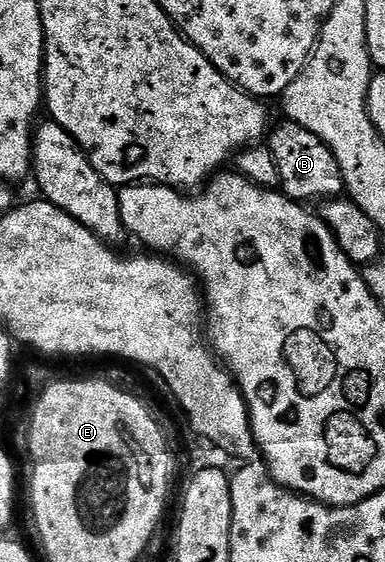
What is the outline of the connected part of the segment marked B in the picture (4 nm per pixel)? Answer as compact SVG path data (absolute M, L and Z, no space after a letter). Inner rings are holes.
M282 120L268 134L268 149L276 160L276 168L280 168L280 190L287 198L296 202L309 203L309 198L329 200L339 197L345 191L346 185L340 172L340 164L331 152L330 146L320 140L308 128L289 120Z

